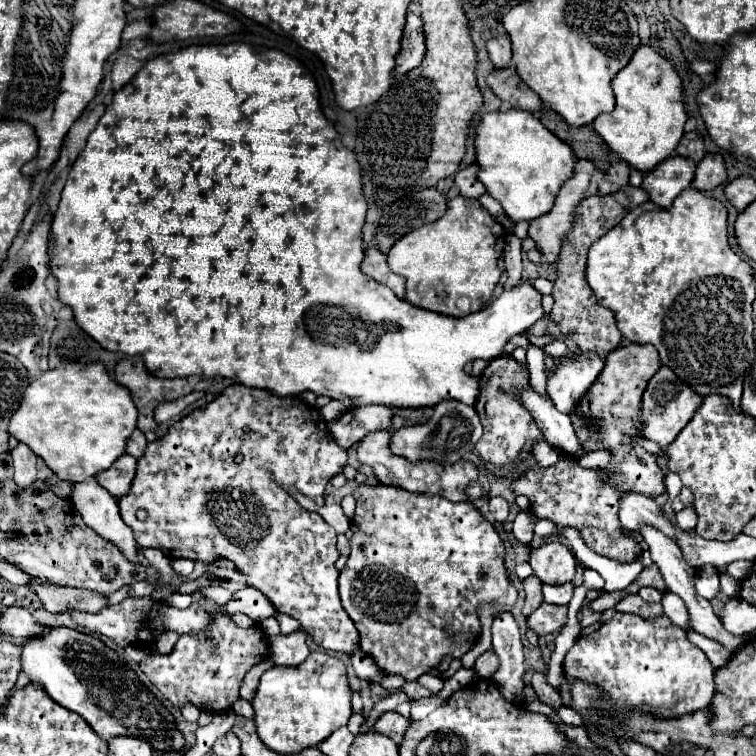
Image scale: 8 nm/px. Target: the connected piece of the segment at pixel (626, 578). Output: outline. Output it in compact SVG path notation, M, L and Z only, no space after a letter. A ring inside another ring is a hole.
M565 528L563 532L563 538L573 546L573 552L575 556L579 558L581 564L585 564L587 568L599 572L605 580L605 592L617 592L617 590L625 590L637 576L639 572L643 570L643 564L641 560L635 560L635 562L629 562L629 564L621 564L621 562L615 562L615 560L609 560L605 556L599 556L599 554L593 554L585 544L583 544L583 538L577 530L571 530L571 528Z

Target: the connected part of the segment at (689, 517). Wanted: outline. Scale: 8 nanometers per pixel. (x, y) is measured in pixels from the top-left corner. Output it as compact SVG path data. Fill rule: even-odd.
M683 508L681 512L677 512L677 528L693 532L695 524L697 524L697 512L693 508Z

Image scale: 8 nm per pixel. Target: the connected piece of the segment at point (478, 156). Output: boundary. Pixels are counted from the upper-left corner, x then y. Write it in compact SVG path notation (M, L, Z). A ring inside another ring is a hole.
M511 108L505 112L497 110L481 116L479 124L475 126L475 164L479 166L477 178L487 188L487 194L491 194L501 204L503 212L511 220L519 222L519 220L535 220L553 208L561 184L573 174L575 156L571 148L563 140L553 136L531 112Z

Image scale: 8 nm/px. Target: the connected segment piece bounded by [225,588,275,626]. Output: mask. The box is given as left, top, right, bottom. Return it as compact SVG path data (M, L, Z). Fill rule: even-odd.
M243 588L243 590L235 592L233 598L229 600L229 604L225 606L225 612L227 612L227 616L233 616L235 612L243 612L257 626L261 624L261 620L275 616L275 610L271 608L269 600L265 600L265 596L253 588Z

